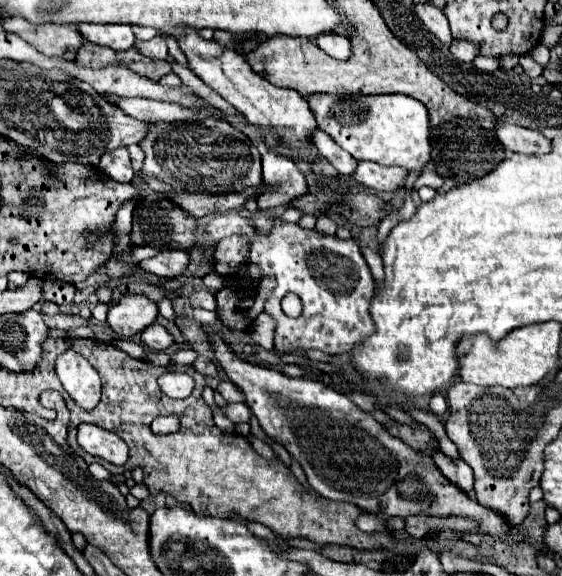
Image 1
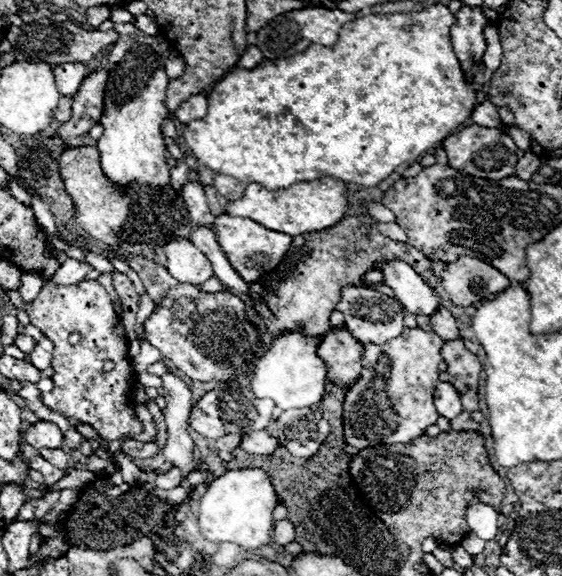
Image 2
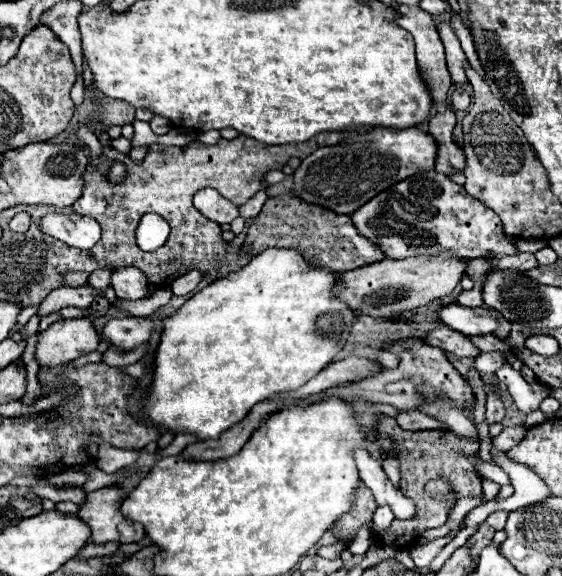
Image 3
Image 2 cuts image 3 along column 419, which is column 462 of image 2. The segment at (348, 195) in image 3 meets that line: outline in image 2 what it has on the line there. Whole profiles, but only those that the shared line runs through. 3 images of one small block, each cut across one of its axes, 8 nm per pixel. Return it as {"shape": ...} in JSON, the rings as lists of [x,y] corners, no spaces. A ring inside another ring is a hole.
{"shape":[[[472,124],[460,132],[450,134],[440,142],[440,148],[448,154],[448,164],[464,174],[484,178],[484,180],[502,180],[514,174],[518,156],[516,156],[516,144],[510,136],[502,134],[500,130],[494,128],[484,128],[478,124]]]}

